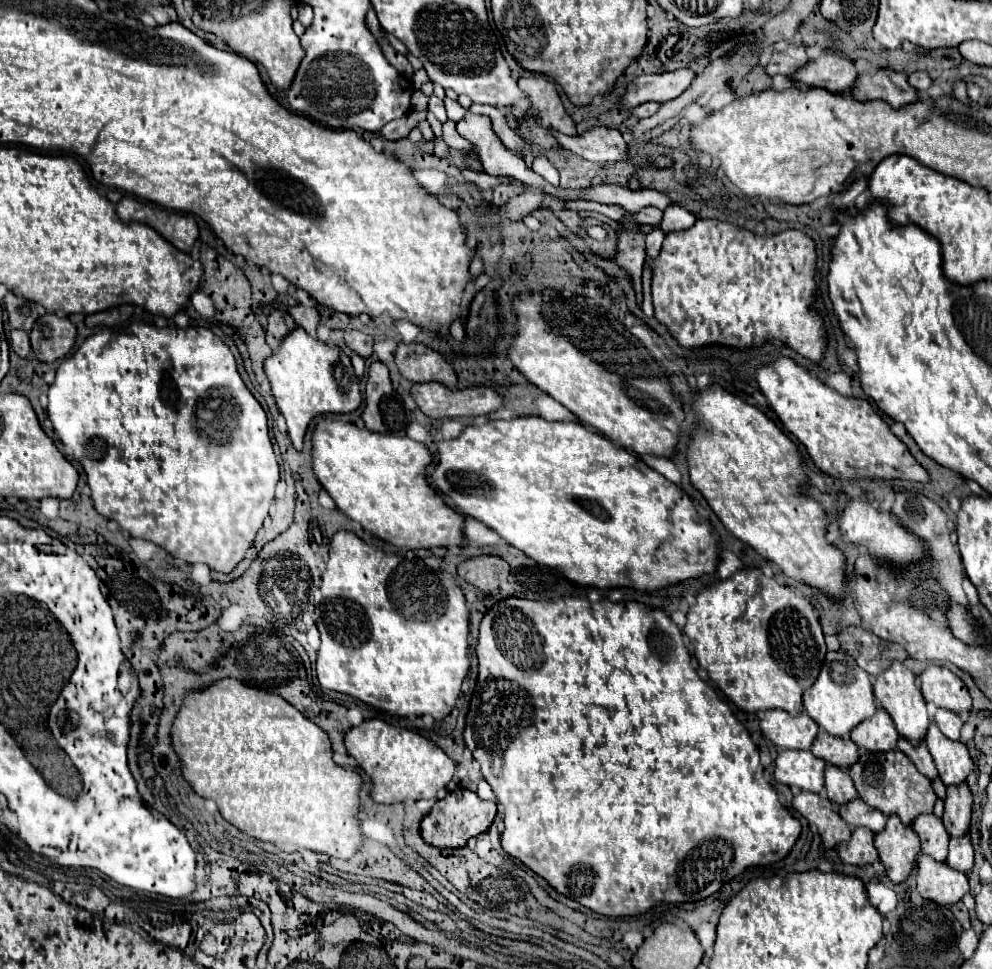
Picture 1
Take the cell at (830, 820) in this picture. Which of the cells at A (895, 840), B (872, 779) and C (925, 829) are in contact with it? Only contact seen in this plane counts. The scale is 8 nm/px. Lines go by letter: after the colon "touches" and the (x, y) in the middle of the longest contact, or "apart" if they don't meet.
A: apart
B: apart
C: apart

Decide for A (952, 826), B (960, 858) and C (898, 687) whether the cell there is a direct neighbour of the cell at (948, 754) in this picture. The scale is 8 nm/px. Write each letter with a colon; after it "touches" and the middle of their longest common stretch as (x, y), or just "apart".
A: touches (956, 784)
B: apart
C: touches (926, 731)

